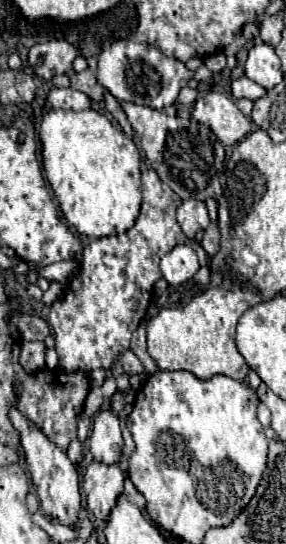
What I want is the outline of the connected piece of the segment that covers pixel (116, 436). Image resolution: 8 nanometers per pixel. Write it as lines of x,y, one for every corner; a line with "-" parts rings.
104,409
94,417
94,431
90,435
90,453
96,461
114,465
122,459
122,431
118,417

